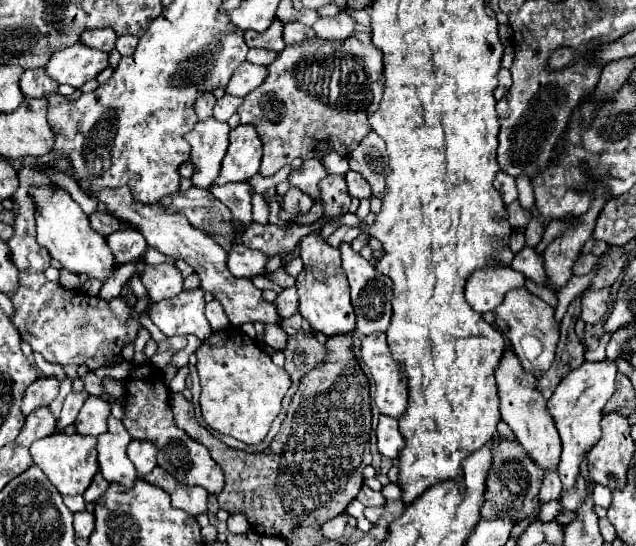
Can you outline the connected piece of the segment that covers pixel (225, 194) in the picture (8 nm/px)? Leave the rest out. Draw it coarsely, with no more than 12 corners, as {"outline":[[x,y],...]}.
{"outline":[[248,182],[210,186],[234,224],[252,222],[254,188]]}

